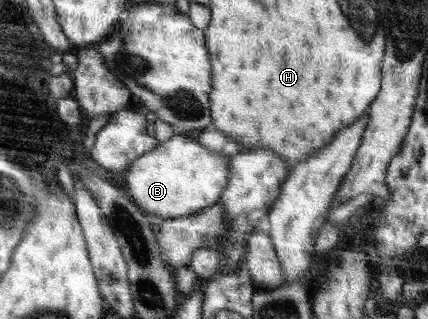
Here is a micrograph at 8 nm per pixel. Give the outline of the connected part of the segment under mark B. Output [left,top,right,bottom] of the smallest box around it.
[118,135,228,219]

